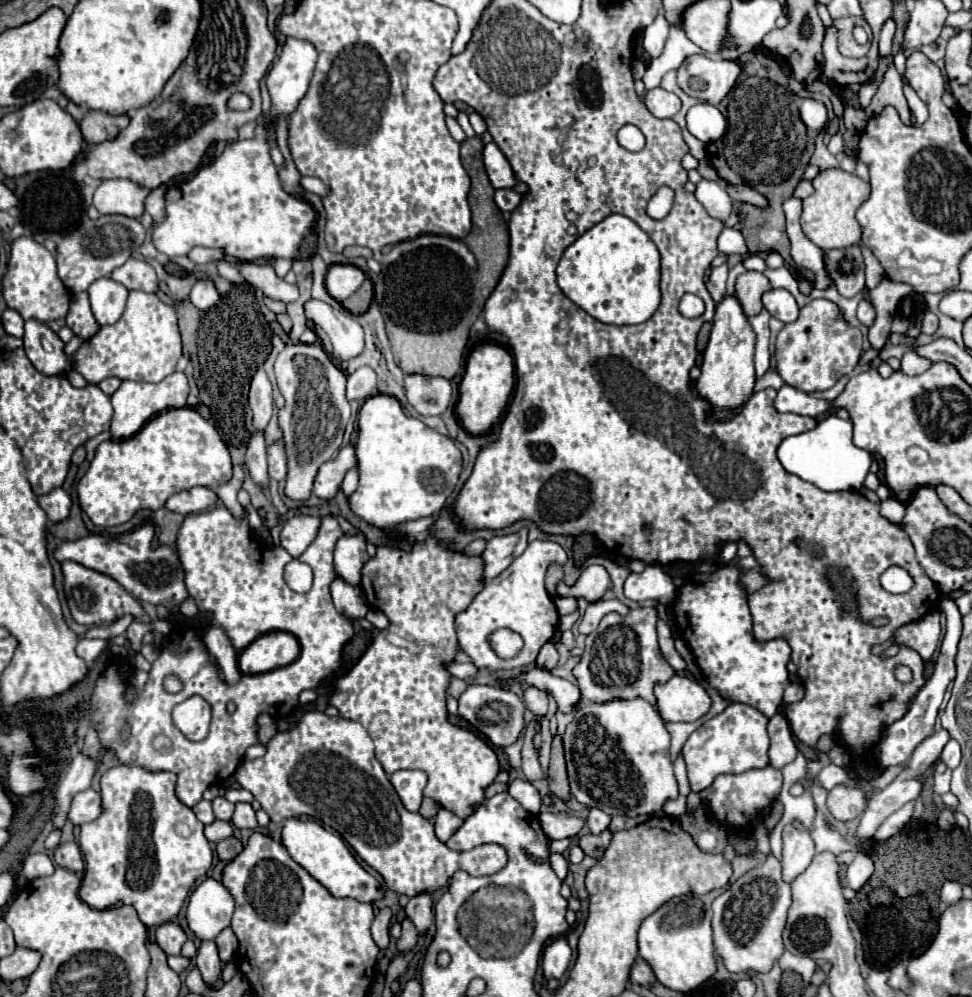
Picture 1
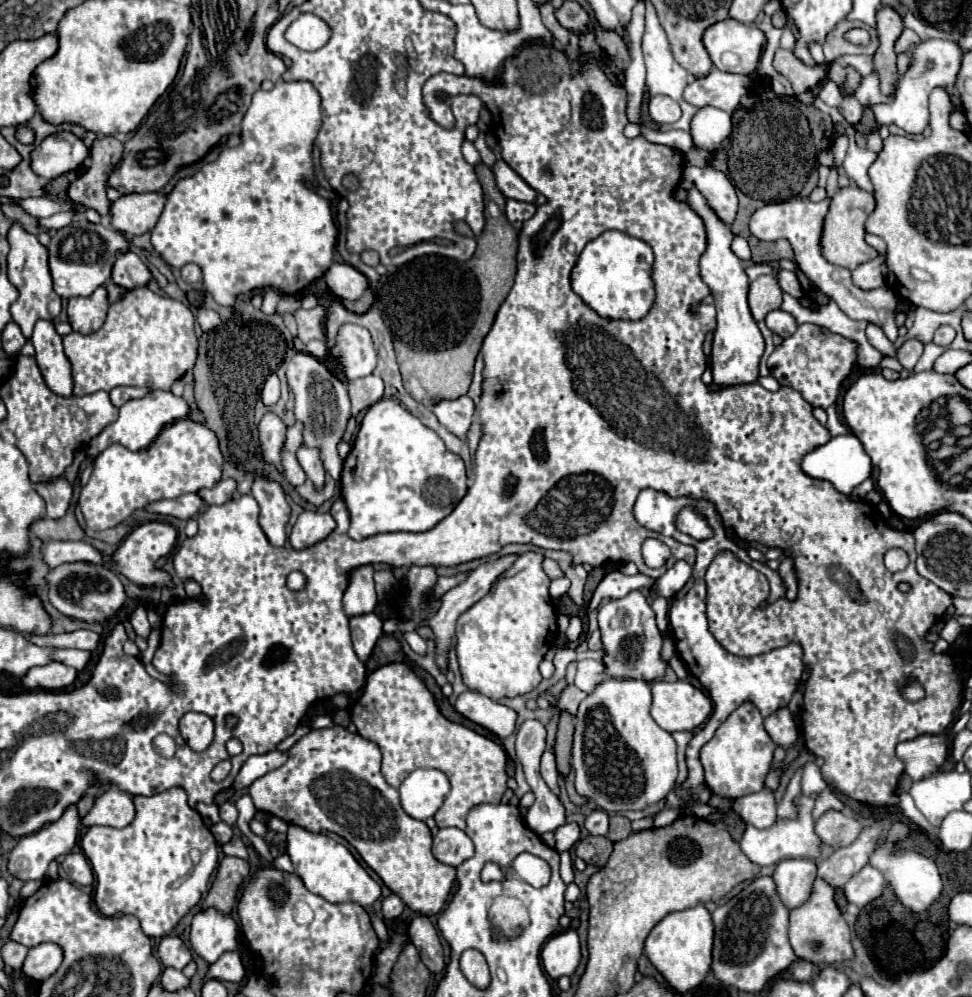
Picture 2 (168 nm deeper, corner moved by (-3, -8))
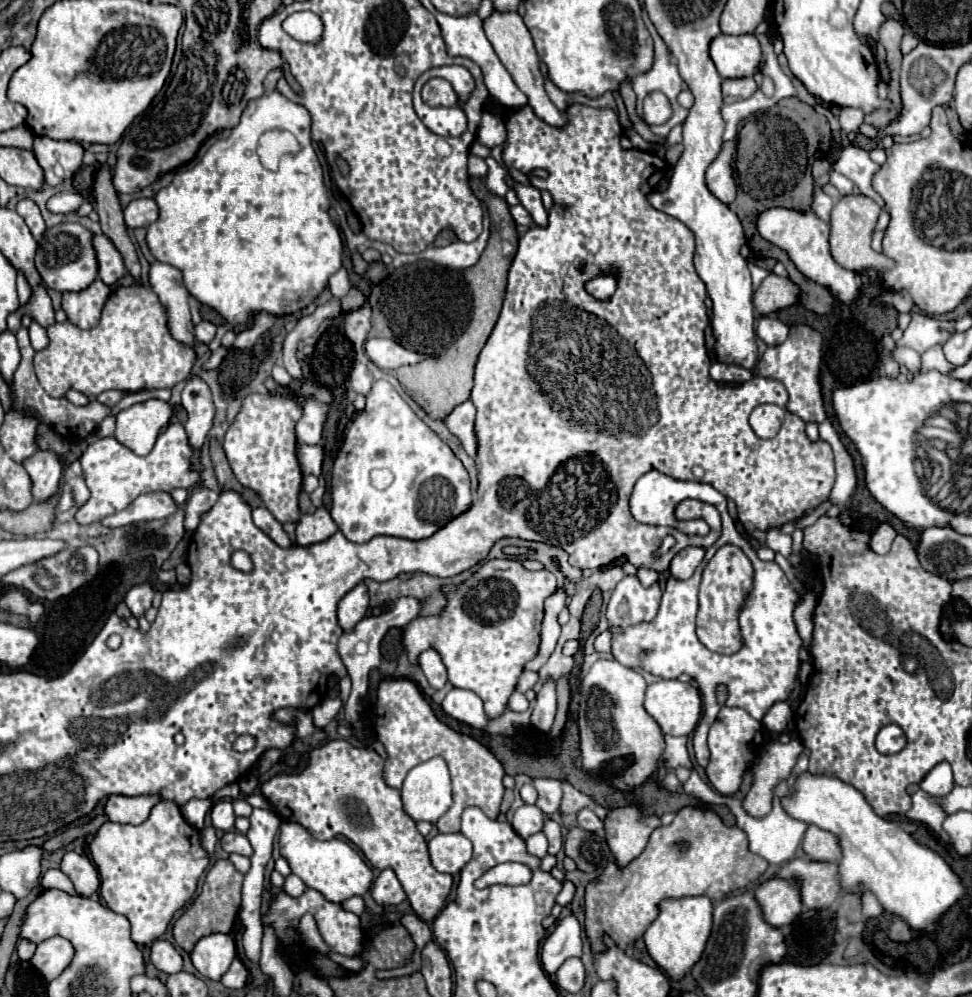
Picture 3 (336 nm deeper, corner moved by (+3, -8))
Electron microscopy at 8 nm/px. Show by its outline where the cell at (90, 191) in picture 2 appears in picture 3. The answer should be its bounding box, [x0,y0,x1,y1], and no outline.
[92,165,140,283]

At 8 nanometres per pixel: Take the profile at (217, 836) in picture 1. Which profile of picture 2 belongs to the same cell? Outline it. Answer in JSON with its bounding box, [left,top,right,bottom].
[222,837,248,859]

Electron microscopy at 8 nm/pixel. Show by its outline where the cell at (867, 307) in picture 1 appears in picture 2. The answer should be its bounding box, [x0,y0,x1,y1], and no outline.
[868,325,898,357]

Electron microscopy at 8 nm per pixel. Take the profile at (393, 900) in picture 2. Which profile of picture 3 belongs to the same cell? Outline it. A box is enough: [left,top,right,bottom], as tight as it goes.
[372,869,406,905]

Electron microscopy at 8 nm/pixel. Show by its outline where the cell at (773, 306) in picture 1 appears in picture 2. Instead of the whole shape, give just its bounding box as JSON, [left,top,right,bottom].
[766,309,798,339]

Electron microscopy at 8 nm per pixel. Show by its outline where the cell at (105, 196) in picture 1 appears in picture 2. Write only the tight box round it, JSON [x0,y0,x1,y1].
[110,193,164,237]

